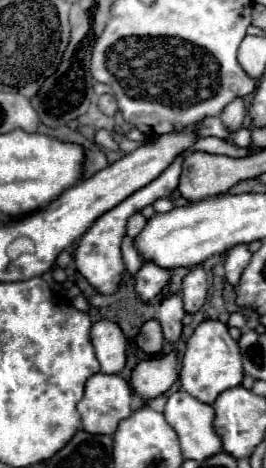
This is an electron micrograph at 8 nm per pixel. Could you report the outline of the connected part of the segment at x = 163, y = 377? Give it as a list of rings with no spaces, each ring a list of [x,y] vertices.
[[[170,352],[168,356],[160,354],[160,358],[144,360],[132,372],[134,392],[144,400],[152,400],[164,394],[176,380],[178,380],[178,372],[176,372],[174,352]]]

